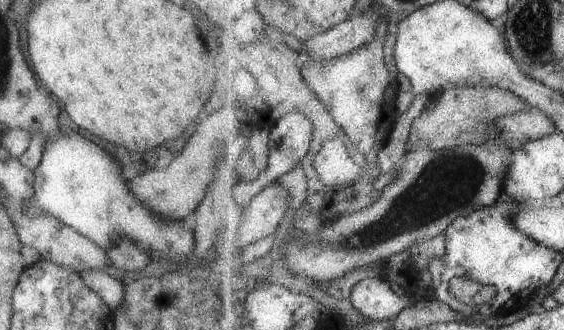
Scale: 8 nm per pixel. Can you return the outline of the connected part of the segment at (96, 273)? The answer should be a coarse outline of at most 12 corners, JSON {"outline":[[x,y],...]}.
{"outline":[[103,270],[79,272],[101,300],[117,310],[124,284]]}

